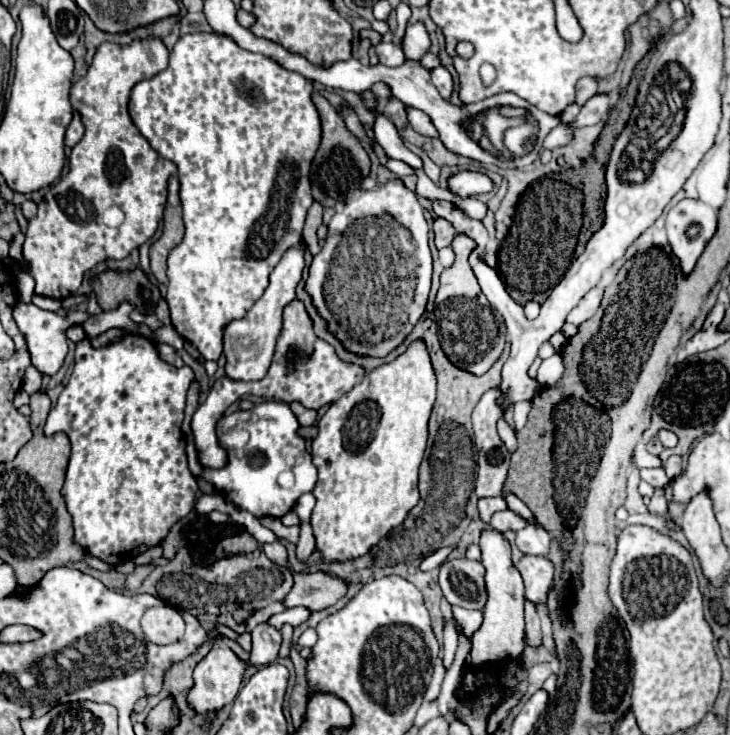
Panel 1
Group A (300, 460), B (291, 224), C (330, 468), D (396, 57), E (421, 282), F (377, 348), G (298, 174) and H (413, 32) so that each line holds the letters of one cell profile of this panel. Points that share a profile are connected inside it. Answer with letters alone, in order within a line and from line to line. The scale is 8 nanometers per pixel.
A
B G
C
D
E F
H

